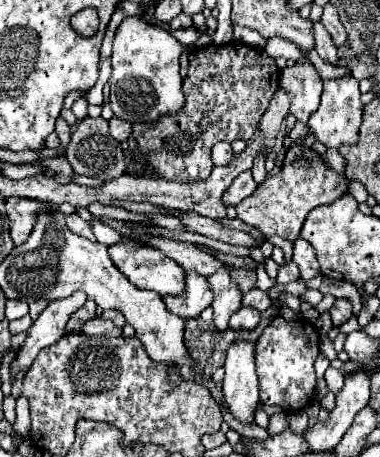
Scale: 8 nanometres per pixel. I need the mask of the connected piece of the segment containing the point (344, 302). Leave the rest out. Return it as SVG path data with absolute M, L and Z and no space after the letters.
M336 299L336 303L330 309L332 315L332 323L334 325L342 325L352 317L352 301L348 299Z

